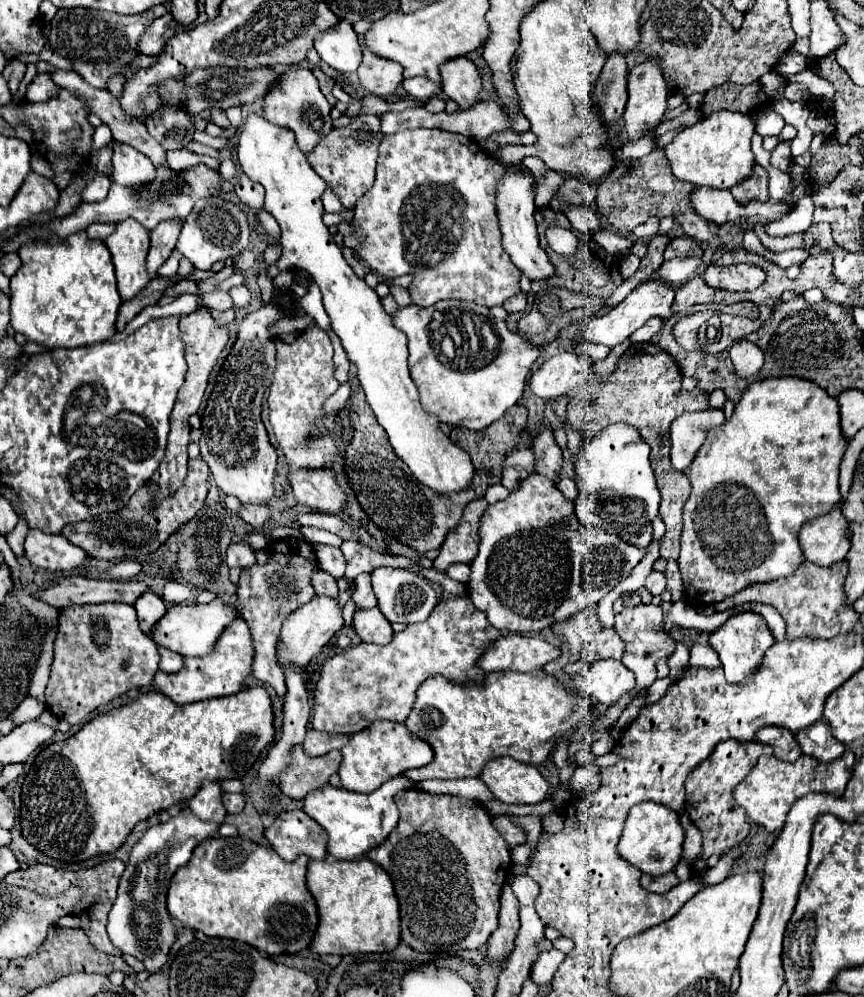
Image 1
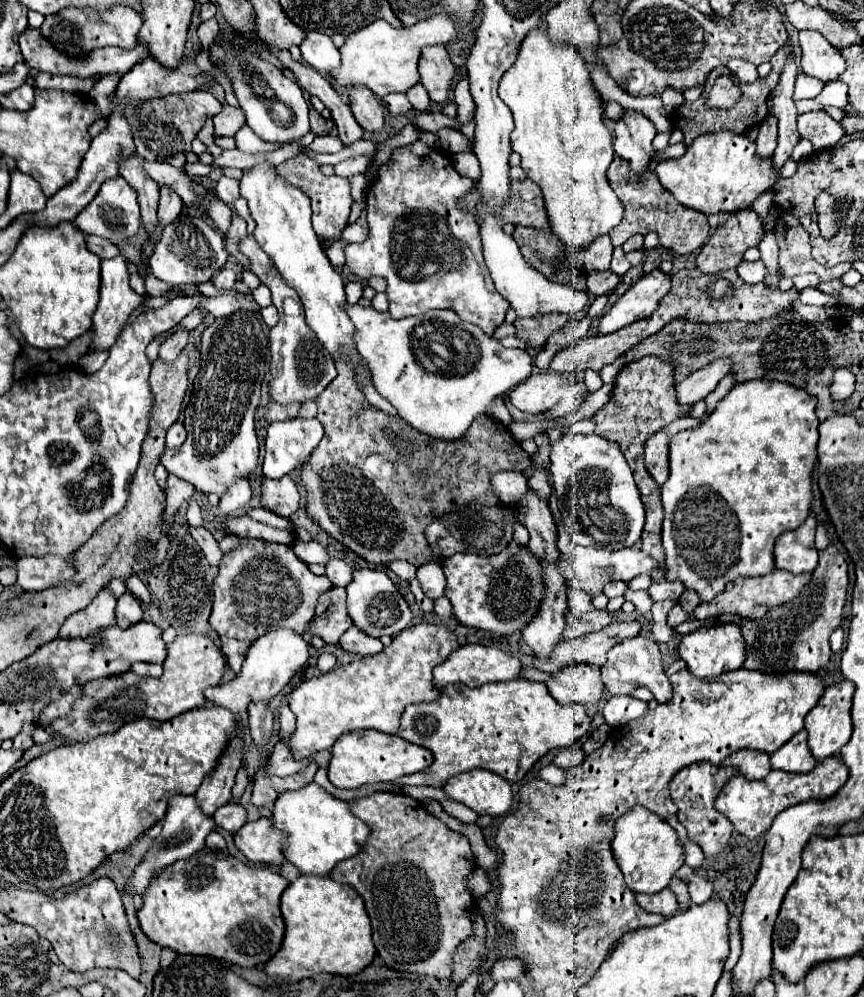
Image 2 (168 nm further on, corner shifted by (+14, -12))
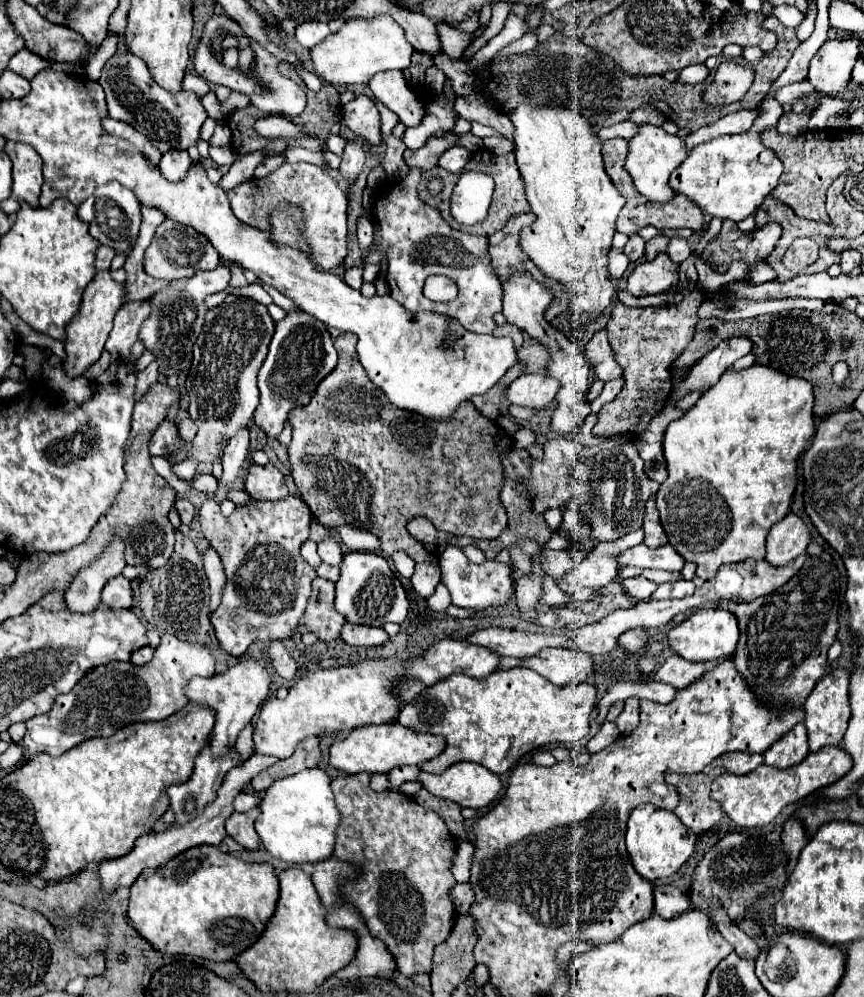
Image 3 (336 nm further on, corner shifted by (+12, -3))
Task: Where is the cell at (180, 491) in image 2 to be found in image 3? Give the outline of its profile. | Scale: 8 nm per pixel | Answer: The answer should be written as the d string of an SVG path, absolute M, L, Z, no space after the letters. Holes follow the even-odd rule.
M186 459L186 461L182 461L182 463L176 463L172 469L174 469L174 473L176 473L180 479L190 481L190 479L194 477L194 473L196 473L196 463Z

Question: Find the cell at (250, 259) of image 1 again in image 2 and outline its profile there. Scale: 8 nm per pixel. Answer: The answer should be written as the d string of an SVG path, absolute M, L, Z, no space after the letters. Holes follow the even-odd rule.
M222 268L214 278L212 278L212 284L220 290L234 290L238 286L238 274L234 270L228 270L228 268Z

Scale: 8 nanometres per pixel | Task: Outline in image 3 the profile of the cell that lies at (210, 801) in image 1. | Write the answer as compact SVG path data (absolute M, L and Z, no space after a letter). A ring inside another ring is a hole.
M242 659L238 665L230 667L226 673L222 675L214 675L214 677L194 677L188 683L188 699L196 701L196 703L204 703L208 707L212 707L216 711L216 725L214 725L214 739L210 741L210 749L212 755L216 759L228 757L236 745L238 733L252 721L252 717L256 715L256 711L260 709L260 705L264 703L264 699L268 697L272 685L272 677L270 677L270 661L262 659Z

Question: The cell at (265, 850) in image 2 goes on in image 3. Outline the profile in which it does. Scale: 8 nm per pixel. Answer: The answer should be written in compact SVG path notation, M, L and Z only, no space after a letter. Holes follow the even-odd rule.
M252 809L248 813L232 813L232 817L226 821L226 833L240 843L244 849L260 849L262 841L254 829L254 821L258 819L260 809Z

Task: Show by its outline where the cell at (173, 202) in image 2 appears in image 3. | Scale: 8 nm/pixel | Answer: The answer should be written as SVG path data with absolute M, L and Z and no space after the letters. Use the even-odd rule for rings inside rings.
M184 151L184 153L164 153L158 167L160 167L160 173L168 181L178 183L178 181L184 179L190 165L192 165L192 161L188 157L188 151Z

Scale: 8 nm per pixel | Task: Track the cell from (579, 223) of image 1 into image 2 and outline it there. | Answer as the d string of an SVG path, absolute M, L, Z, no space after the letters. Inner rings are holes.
M600 236L598 242L588 246L590 250L584 250L578 258L584 270L610 270L610 260L612 260L612 242L608 236Z

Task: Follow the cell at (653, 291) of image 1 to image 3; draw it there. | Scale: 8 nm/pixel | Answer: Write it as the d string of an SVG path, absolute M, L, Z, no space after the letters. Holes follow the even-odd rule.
M660 253L654 261L644 261L634 267L628 277L626 291L634 297L646 297L664 293L678 283L678 265L670 261L666 253Z

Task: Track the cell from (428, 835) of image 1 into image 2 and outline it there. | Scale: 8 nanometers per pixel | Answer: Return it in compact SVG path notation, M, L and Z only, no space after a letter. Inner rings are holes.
M374 792L364 798L348 800L348 806L354 816L362 818L362 822L370 826L370 838L354 858L338 862L338 866L334 866L330 872L330 878L334 878L334 882L352 886L364 900L366 912L372 920L376 952L388 968L434 976L438 980L450 978L452 952L472 934L470 916L474 898L466 888L466 876L472 872L476 862L468 840L444 826L438 818L430 816L420 800L414 800L406 794Z

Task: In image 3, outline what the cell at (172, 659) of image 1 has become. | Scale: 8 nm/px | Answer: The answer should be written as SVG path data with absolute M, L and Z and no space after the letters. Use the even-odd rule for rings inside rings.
M142 647L142 649L138 649L138 651L132 653L132 663L134 665L146 665L152 659L152 655L154 655L152 647Z

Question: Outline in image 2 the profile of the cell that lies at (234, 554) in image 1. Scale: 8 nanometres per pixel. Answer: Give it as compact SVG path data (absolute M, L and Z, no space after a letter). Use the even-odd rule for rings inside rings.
M188 526L188 530L190 530L192 538L198 542L198 546L202 548L206 560L208 560L212 566L218 566L224 552L218 548L218 542L214 540L214 536L212 536L206 528L202 528L202 526L198 526L198 528L196 528L196 526Z

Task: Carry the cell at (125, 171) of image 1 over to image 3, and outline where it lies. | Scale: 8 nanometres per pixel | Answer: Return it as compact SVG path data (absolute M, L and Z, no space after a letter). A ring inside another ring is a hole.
M112 181L104 187L100 187L96 191L96 197L100 197L100 199L86 199L78 207L80 221L90 225L92 237L98 239L102 245L112 245L112 249L116 249L118 253L130 251L130 247L134 245L134 239L138 235L138 227L140 227L140 201L136 197L136 193L132 193L130 189L126 189L120 183Z

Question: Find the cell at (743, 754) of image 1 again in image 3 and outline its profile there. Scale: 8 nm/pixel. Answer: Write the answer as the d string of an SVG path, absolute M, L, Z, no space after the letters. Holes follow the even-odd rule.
M664 773L664 777L680 793L680 803L674 809L674 813L680 817L680 821L684 821L686 827L690 827L696 835L700 835L720 825L724 809L720 807L720 803L712 803L710 799L710 785L714 781L714 775Z

